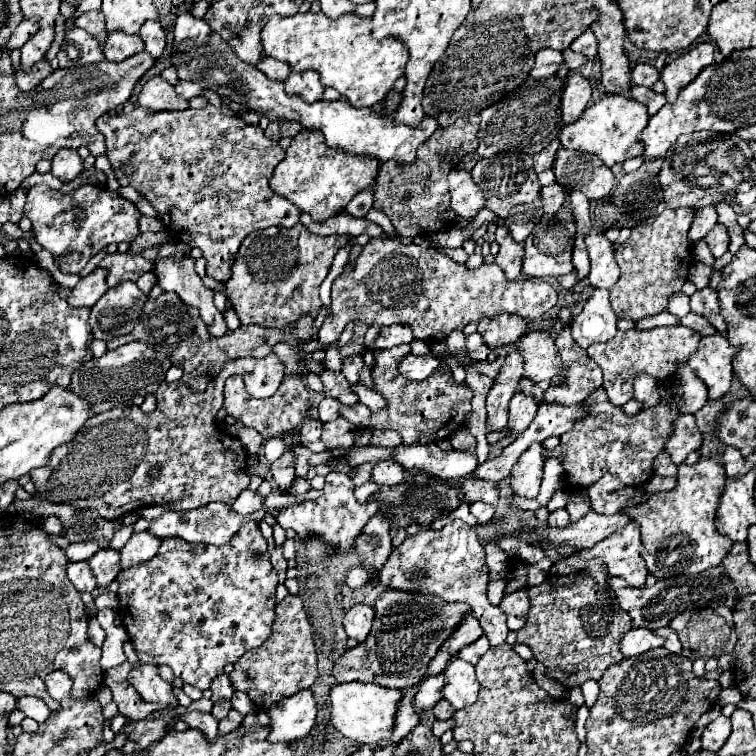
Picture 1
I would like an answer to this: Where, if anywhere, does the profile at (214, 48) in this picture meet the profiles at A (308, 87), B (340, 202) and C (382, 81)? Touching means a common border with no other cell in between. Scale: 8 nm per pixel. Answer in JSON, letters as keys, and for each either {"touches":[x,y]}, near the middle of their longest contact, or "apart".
{"A":{"touches":[298,95]},"B":{"touches":[341,147]},"C":{"touches":[357,106]}}

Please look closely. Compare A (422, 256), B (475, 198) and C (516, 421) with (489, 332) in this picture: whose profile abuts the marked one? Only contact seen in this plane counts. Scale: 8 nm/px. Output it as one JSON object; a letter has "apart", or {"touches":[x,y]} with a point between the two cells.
{"A":{"touches":[506,313]},"B":"apart","C":"apart"}

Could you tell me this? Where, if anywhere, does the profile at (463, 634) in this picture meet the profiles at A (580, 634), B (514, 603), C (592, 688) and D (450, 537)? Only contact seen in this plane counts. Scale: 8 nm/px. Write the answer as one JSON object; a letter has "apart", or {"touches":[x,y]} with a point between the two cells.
{"A":"apart","B":"apart","C":"apart","D":{"touches":[478,621]}}

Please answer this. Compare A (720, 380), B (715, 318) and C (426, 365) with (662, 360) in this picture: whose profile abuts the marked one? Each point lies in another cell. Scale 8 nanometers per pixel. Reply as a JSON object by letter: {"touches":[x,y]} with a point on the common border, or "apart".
{"A":{"touches":[695,351]},"B":"apart","C":"apart"}

